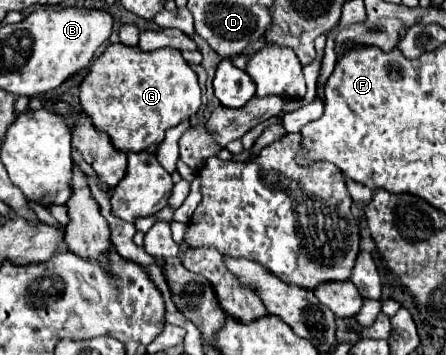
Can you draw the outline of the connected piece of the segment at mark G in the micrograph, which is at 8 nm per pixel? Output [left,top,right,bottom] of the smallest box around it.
[81,43,201,153]

